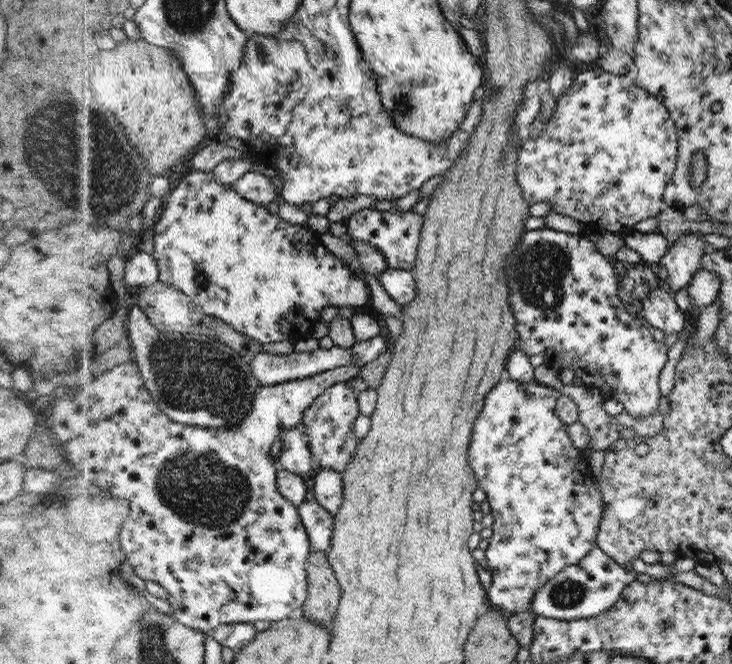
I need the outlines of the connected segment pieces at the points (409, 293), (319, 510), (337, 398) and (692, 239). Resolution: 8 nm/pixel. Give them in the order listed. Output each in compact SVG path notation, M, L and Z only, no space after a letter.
M388 268L378 278L388 296L398 305L408 305L416 298L417 284L411 270Z
M317 499L306 501L299 509L311 536L313 550L318 552L328 550L333 535L334 515L330 514Z
M347 380L333 384L321 394L304 415L302 429L310 442L315 458L324 469L343 473L349 461L355 456L359 440L354 438L353 424L359 416L364 416L364 404L360 404L360 391L348 385Z
M701 233L684 234L672 244L661 258L660 264L666 267L669 277L666 283L670 293L676 294L687 288L695 272L703 268L703 258L709 250L707 238Z

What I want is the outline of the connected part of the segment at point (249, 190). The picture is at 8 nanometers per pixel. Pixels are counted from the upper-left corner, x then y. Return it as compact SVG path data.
M253 171L246 174L233 187L236 189L236 192L247 197L248 200L264 206L268 206L278 198L278 188L272 182L272 178L260 174L260 172Z

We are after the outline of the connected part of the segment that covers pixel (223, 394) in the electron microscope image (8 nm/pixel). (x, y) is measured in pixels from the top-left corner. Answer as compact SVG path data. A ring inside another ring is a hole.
M162 332L160 334L129 334L131 341L135 348L135 361L139 364L147 385L152 391L152 396L159 401L160 408L172 417L172 420L180 421L182 424L191 424L196 427L204 428L236 428L239 424L245 422L249 417L253 406L255 405L255 398L258 391L263 386L260 379L254 374L251 360L228 346L216 337L208 336L206 334L182 334L180 332Z

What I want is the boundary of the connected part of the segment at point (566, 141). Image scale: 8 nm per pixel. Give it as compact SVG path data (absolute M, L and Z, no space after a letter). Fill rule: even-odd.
M600 68L576 73L567 91L558 97L558 106L555 108L554 115L547 119L541 136L537 139L526 137L519 146L516 177L519 180L520 189L523 190L524 199L530 205L540 202L550 203L551 210L564 216L570 216L583 226L586 226L587 223L594 223L600 229L619 235L629 233L633 230L634 225L644 218L656 217L664 206L662 192L666 192L667 185L672 179L672 172L675 172L678 167L678 129L675 127L675 121L670 120L671 116L668 116L666 107L663 101L649 93L647 89L637 85L631 75L618 76L604 69L600 70Z

